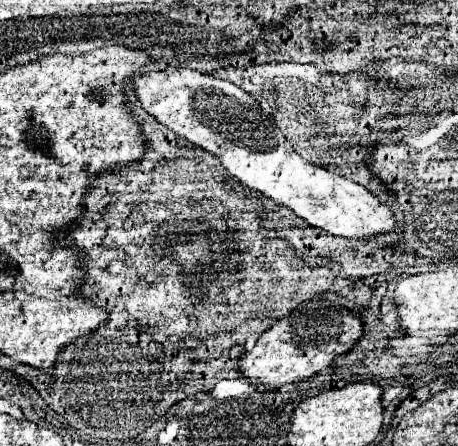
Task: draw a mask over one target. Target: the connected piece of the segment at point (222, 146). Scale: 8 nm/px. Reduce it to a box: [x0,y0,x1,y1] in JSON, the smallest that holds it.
[133,67,395,239]

